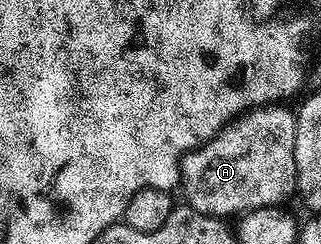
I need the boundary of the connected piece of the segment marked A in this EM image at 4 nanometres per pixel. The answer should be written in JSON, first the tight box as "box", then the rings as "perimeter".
{"box":[179,104,297,219],"perimeter":[[[268,104],[246,114],[239,115],[234,122],[227,123],[198,150],[183,155],[179,163],[179,180],[186,205],[199,214],[212,214],[215,218],[226,219],[227,214],[242,216],[249,210],[277,206],[286,203],[290,194],[297,190],[297,160],[295,159],[295,141],[297,124],[295,114],[286,110],[283,104]]]}

